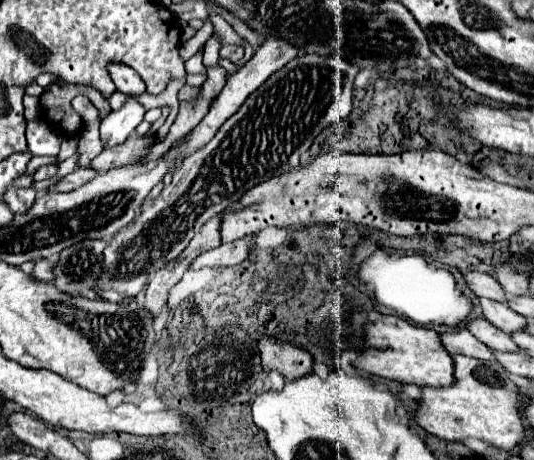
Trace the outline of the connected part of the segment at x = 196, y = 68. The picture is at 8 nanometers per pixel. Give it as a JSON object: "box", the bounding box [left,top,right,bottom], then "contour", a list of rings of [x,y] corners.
{"box":[185,54,207,74],"contour":[[[195,54],[193,58],[189,58],[185,62],[185,68],[187,68],[187,74],[207,74],[207,68],[201,62],[201,54]]]}

